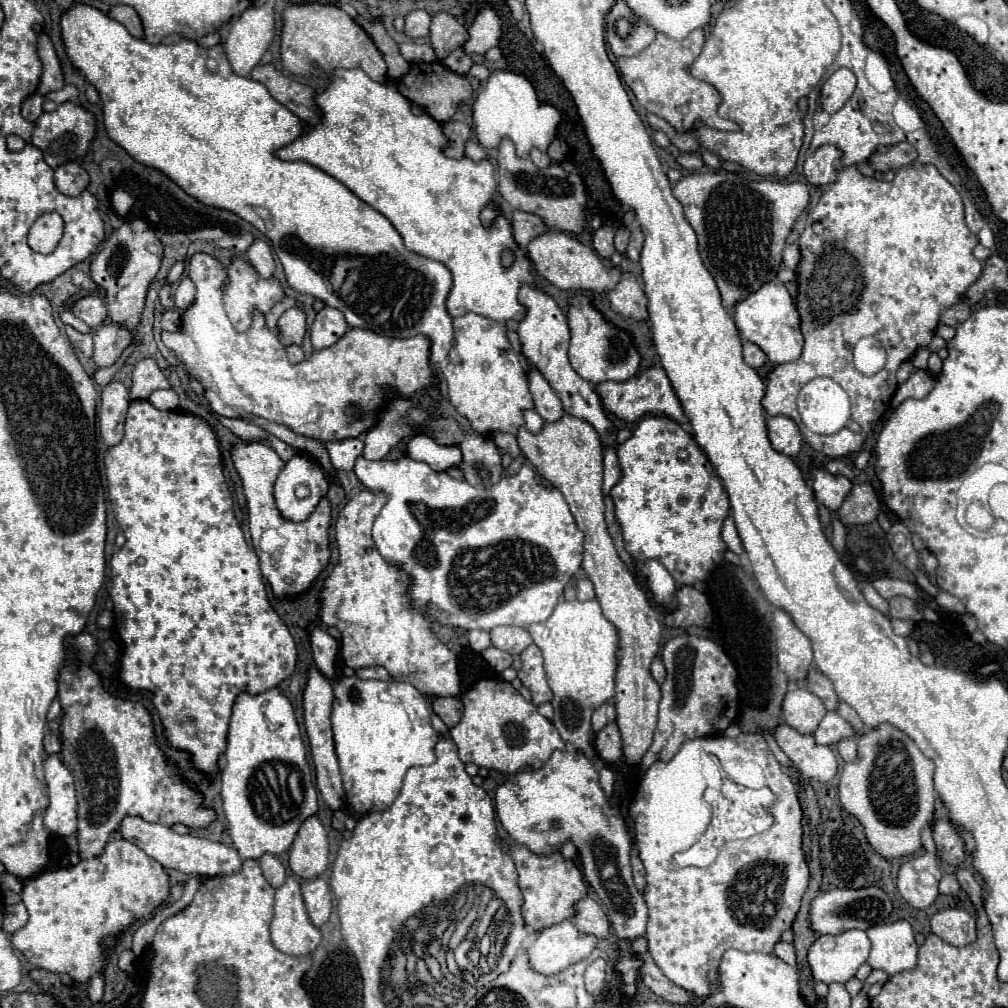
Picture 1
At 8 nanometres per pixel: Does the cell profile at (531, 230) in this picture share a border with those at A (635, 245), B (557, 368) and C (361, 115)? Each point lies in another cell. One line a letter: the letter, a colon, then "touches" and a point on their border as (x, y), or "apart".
A: apart
B: apart
C: touches (512, 234)

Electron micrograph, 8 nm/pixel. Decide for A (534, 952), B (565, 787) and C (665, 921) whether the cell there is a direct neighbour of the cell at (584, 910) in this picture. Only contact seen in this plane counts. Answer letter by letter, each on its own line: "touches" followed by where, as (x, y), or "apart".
A: touches (585, 932)
B: touches (605, 912)
C: apart

